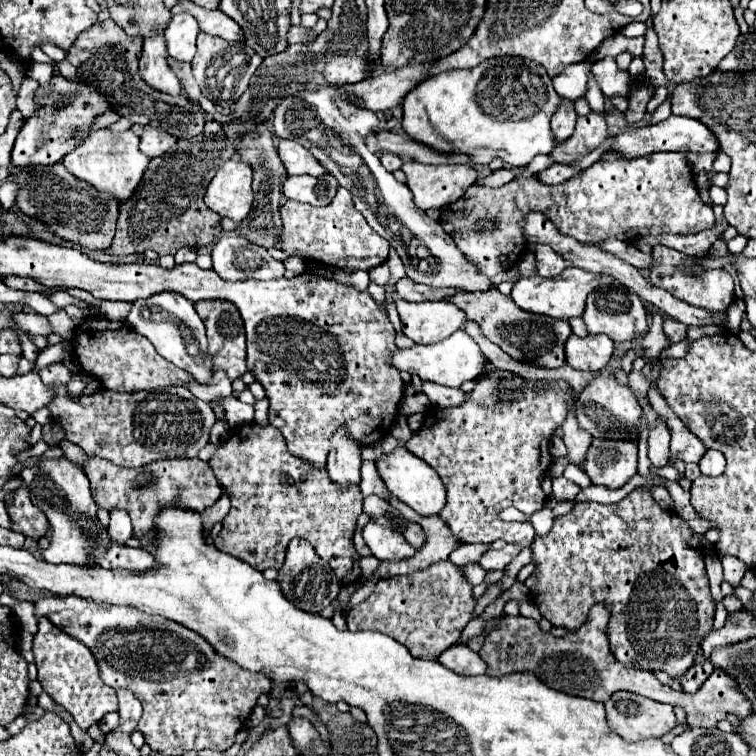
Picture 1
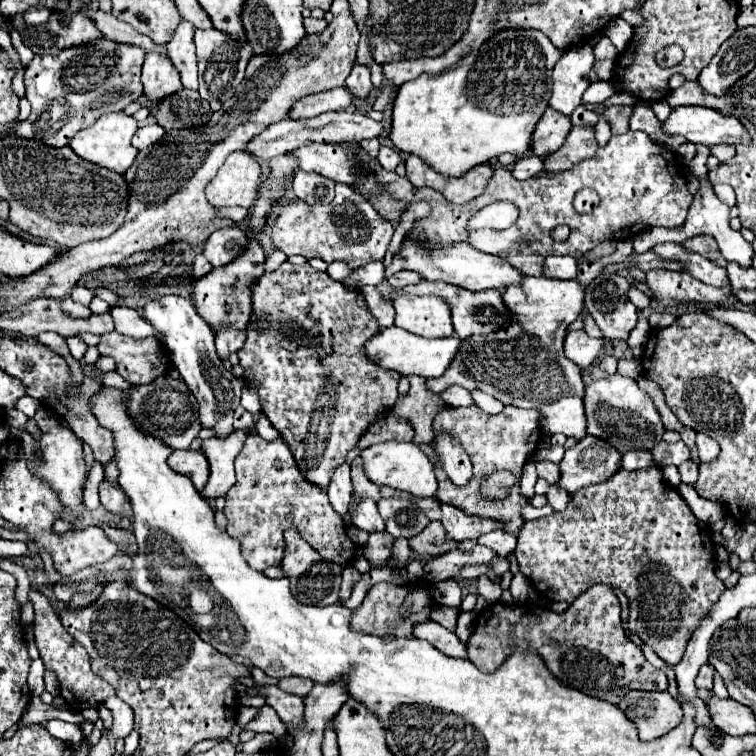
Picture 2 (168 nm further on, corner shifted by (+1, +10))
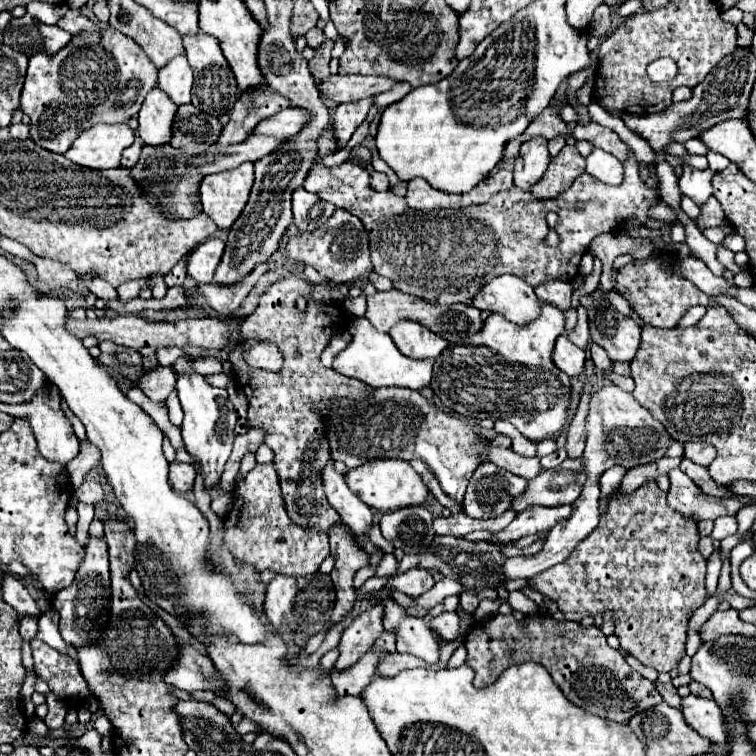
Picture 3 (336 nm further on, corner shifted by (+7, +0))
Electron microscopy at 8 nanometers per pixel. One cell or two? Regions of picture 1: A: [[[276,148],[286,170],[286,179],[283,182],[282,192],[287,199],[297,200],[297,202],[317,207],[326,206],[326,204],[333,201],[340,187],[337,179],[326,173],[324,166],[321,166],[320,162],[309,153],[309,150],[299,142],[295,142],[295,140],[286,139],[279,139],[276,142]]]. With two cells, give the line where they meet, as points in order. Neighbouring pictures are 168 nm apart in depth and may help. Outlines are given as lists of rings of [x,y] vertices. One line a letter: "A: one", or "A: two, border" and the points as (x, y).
A: two, border (326, 173), (320, 175), (286, 175)

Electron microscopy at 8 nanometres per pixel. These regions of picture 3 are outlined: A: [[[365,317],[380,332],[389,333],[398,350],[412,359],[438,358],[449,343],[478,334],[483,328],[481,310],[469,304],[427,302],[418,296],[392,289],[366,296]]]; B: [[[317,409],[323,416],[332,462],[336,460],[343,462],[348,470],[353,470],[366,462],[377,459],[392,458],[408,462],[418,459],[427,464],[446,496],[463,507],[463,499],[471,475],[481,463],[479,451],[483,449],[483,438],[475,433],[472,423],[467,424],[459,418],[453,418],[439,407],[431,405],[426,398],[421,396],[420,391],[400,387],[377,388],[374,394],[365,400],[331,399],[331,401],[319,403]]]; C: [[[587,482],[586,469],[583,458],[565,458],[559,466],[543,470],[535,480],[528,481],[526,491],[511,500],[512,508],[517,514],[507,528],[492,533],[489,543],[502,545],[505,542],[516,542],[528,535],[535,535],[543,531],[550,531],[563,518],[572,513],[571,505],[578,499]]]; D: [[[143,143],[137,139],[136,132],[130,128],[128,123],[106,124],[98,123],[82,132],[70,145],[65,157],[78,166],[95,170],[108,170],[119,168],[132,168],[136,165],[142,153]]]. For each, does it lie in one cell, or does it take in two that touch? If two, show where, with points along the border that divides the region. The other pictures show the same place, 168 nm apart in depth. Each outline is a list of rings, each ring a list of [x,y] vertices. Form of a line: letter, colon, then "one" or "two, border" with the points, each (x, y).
A: two, border (389, 332), (401, 318), (410, 317), (441, 335), (449, 342)
B: one
C: two, border (570, 505), (542, 506), (534, 504), (517, 513)
D: two, border (137, 139), (122, 151), (121, 164)

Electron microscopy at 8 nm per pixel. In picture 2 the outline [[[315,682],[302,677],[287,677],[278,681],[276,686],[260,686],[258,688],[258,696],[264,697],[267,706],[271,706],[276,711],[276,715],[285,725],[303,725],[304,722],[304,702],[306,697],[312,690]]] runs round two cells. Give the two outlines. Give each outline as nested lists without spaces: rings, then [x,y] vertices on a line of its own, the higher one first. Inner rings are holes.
[[[287,677],[278,681],[280,690],[297,696],[306,697],[312,690],[315,682],[302,677]]]
[[[260,686],[258,696],[264,697],[267,706],[276,711],[276,715],[285,725],[303,725],[303,697],[280,690],[278,686]]]

